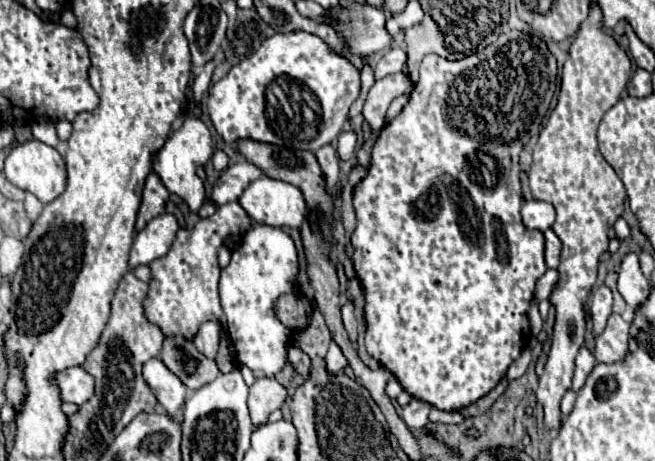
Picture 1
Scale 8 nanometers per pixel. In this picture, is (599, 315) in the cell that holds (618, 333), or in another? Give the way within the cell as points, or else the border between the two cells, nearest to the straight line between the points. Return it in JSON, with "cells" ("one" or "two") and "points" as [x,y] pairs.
{"cells":"two","points":[[596,336],[600,336],[600,333],[604,332],[608,319],[610,318],[610,315],[613,312]]}

